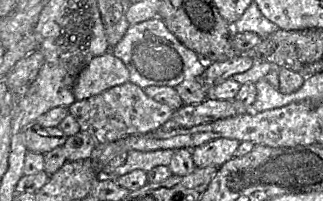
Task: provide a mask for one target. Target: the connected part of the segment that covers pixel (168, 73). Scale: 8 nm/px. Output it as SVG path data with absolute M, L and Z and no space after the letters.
M158 16L130 25L111 53L122 60L129 70L129 81L142 89L148 86L176 87L189 79L199 79L206 69L205 61L185 47Z

